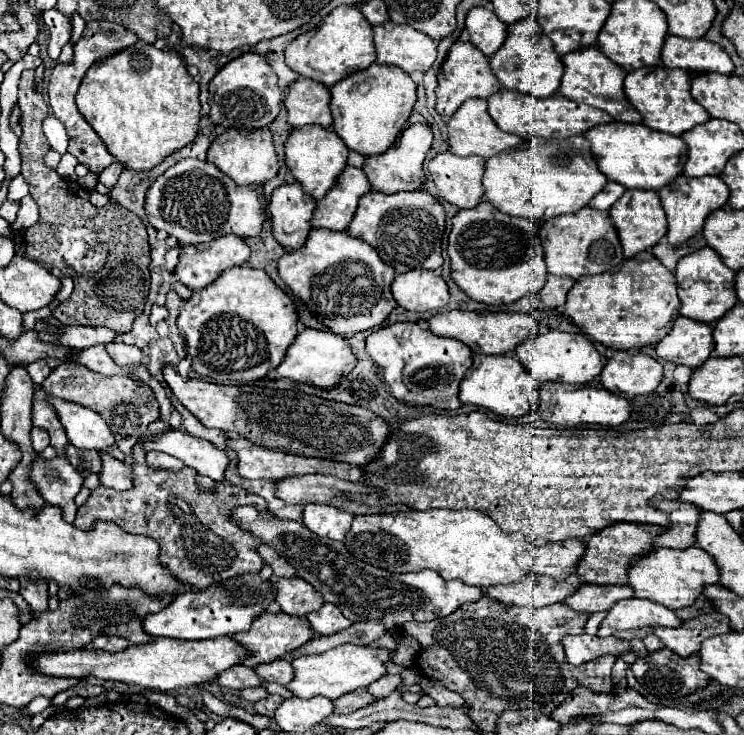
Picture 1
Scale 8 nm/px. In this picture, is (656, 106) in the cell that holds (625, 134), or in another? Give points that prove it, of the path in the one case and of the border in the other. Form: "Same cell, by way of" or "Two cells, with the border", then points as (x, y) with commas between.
Two cells, with the border (642, 124), (647, 125), (647, 127), (650, 127), (651, 129), (655, 129), (655, 131), (662, 131), (663, 133), (669, 133), (669, 135), (681, 136)

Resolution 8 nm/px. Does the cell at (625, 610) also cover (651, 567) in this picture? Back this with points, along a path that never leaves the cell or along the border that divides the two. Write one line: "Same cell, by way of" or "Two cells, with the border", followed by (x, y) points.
Two cells, with the border (635, 597), (641, 599), (649, 599), (649, 601), (654, 601), (655, 603), (664, 605), (667, 609), (673, 610), (675, 612)

